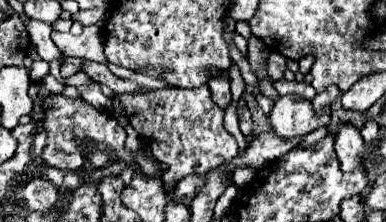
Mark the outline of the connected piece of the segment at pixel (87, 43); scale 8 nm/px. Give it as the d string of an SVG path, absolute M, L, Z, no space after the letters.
M88 25L80 35L52 31L52 41L66 57L84 57L90 61L104 63L104 33L96 25Z

